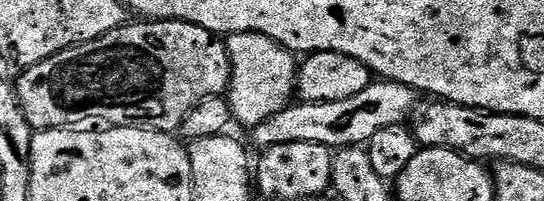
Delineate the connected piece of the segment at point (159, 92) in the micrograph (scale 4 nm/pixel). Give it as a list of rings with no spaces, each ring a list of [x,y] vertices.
[[[142,19],[137,23],[139,25],[123,23],[119,29],[108,31],[108,35],[100,35],[100,39],[73,45],[56,55],[52,55],[48,59],[44,59],[40,63],[29,66],[23,72],[26,74],[19,81],[16,81],[16,88],[18,90],[18,102],[22,105],[22,110],[28,119],[31,129],[35,131],[40,129],[68,129],[71,127],[82,127],[87,123],[101,123],[106,127],[123,125],[124,127],[140,127],[141,129],[151,129],[152,131],[173,134],[175,131],[181,130],[184,119],[198,103],[209,97],[223,96],[229,90],[230,79],[234,76],[234,72],[230,66],[230,56],[226,50],[226,42],[219,34],[187,21]]]

